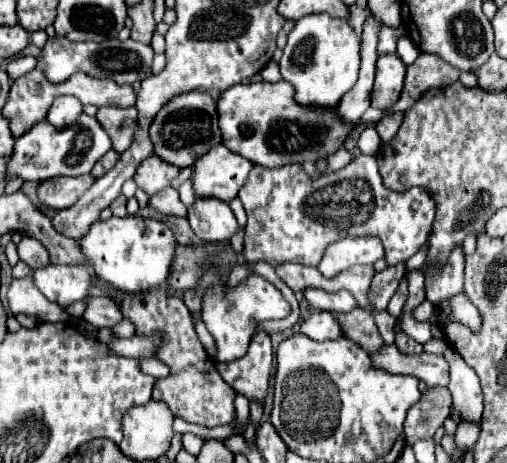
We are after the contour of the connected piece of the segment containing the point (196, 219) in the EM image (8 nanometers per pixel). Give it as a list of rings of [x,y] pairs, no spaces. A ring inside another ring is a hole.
[[[196,198],[194,204],[188,208],[188,222],[194,234],[200,240],[230,240],[230,236],[238,230],[238,222],[226,202],[218,202],[218,198]]]

